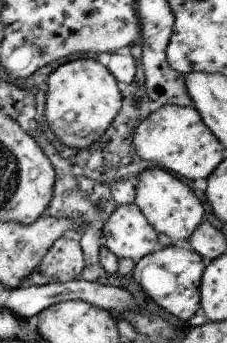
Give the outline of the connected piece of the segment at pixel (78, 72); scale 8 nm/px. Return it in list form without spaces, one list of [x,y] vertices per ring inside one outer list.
[[[76,59],[60,65],[48,77],[46,117],[62,143],[76,149],[88,149],[110,127],[123,105],[119,85],[104,65],[96,59]]]

